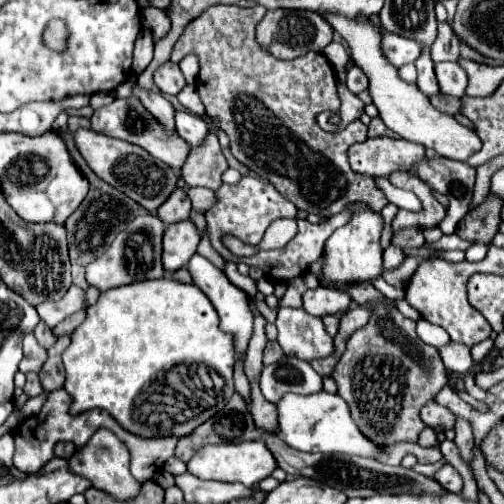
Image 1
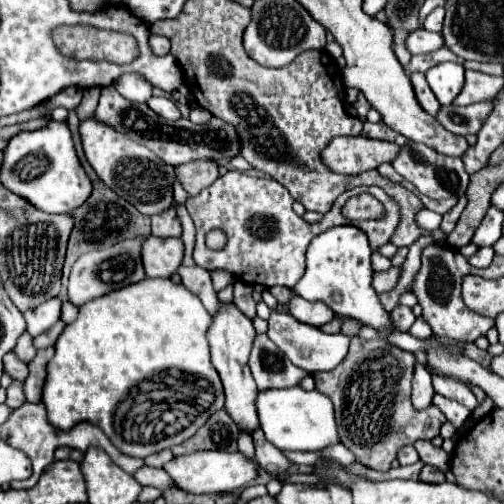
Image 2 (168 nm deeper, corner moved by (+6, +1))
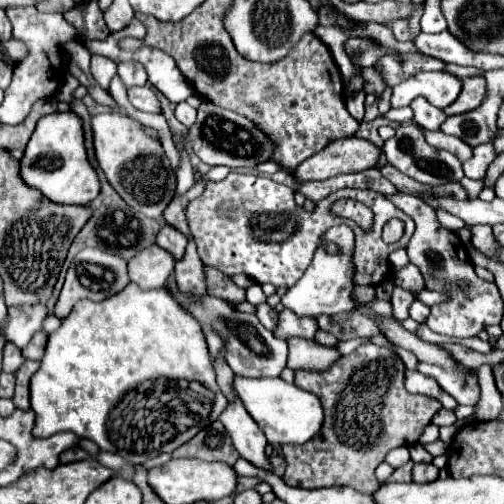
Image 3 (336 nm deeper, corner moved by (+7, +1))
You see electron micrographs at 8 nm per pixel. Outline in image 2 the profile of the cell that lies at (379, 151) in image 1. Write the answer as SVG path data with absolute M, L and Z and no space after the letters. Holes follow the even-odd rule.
M336 136L322 150L322 162L330 168L330 172L336 172L336 174L362 174L362 172L378 168L384 162L392 162L394 156L398 156L398 144L384 142L384 140L372 140L364 136L356 136L356 138Z

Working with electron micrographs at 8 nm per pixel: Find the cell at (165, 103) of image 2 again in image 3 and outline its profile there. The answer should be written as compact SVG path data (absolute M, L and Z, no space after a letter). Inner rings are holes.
M149 86L129 88L127 94L129 94L129 100L131 100L131 104L133 104L135 108L139 108L139 110L143 110L143 112L151 112L151 114L161 114L161 112L163 112L163 110L161 110L161 102L159 102L159 98L155 96L153 88L149 88Z

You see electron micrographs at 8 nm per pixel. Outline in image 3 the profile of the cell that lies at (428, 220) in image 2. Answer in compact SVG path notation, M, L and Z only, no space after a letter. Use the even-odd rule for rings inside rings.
M437 210L437 222L443 226L443 228L449 228L449 230L457 230L457 228L463 228L463 220L461 218L457 218L457 216L453 216L453 214L445 214L445 212L441 212L441 210Z

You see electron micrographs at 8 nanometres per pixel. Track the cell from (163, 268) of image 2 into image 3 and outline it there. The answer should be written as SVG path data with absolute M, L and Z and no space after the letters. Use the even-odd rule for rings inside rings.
M151 244L149 248L143 248L129 260L129 278L131 282L139 284L143 290L161 288L167 284L167 278L173 274L175 268L173 256L165 252L165 248L159 248L157 244Z

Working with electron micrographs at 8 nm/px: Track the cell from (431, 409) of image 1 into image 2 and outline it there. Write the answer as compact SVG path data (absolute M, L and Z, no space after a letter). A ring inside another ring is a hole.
M416 362L414 380L412 380L412 404L416 408L426 408L432 404L432 396L434 396L432 374L426 370L424 364Z

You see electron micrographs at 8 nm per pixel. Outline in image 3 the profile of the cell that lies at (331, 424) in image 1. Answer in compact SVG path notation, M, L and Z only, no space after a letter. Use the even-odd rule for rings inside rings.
M241 378L235 380L235 390L239 398L243 400L247 412L251 418L259 424L259 428L265 432L269 444L305 444L317 432L323 424L323 408L317 396L311 392L305 392L297 388L295 384L287 384L281 378Z

